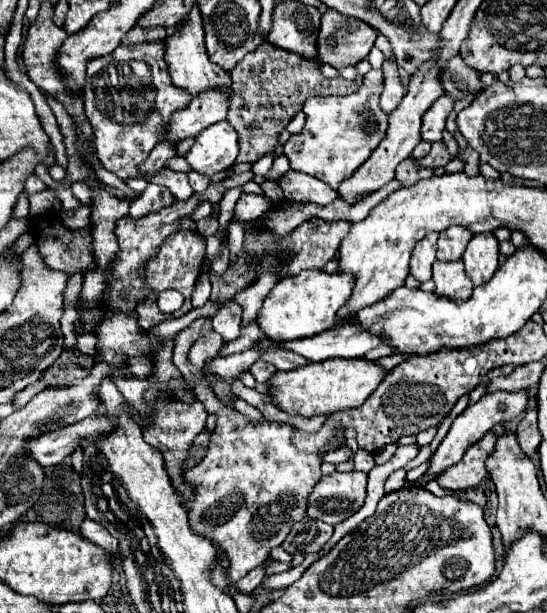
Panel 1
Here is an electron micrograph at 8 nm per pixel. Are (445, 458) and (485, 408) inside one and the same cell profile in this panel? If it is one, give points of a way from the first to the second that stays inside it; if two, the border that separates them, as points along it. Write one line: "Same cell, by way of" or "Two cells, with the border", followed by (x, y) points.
Same cell, by way of (458, 431)

